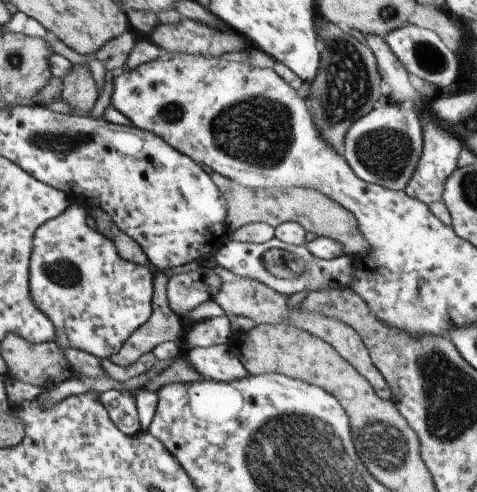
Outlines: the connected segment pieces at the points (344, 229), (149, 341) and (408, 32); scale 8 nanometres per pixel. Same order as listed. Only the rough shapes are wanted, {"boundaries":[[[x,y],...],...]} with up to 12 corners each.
{"boundaries":[[[206,169],[233,232],[288,221],[360,257],[355,218],[306,187],[250,188]],[[153,273],[151,316],[108,358],[129,366],[183,326],[167,304],[168,277]],[[404,24],[383,37],[405,73],[435,86],[457,58],[428,29]]]}

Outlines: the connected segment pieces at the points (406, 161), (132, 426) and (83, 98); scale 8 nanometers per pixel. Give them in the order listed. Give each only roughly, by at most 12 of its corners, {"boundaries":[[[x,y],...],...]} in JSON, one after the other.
{"boundaries":[[[387,102],[349,126],[362,182],[403,191],[421,155],[415,113]],[[110,389],[97,400],[119,432],[140,426],[134,396]],[[71,64],[61,100],[91,112],[97,90],[86,64]]]}

